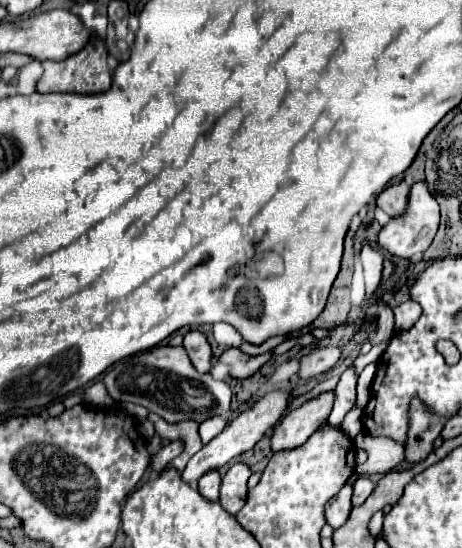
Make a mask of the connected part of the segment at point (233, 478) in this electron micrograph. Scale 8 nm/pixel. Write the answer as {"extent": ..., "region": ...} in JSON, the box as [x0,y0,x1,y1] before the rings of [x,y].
{"extent":[220,464,252,516],"region":[[[234,464],[222,478],[222,488],[220,488],[220,504],[222,508],[236,516],[246,502],[248,496],[248,478],[252,476],[252,470],[246,464]]]}

